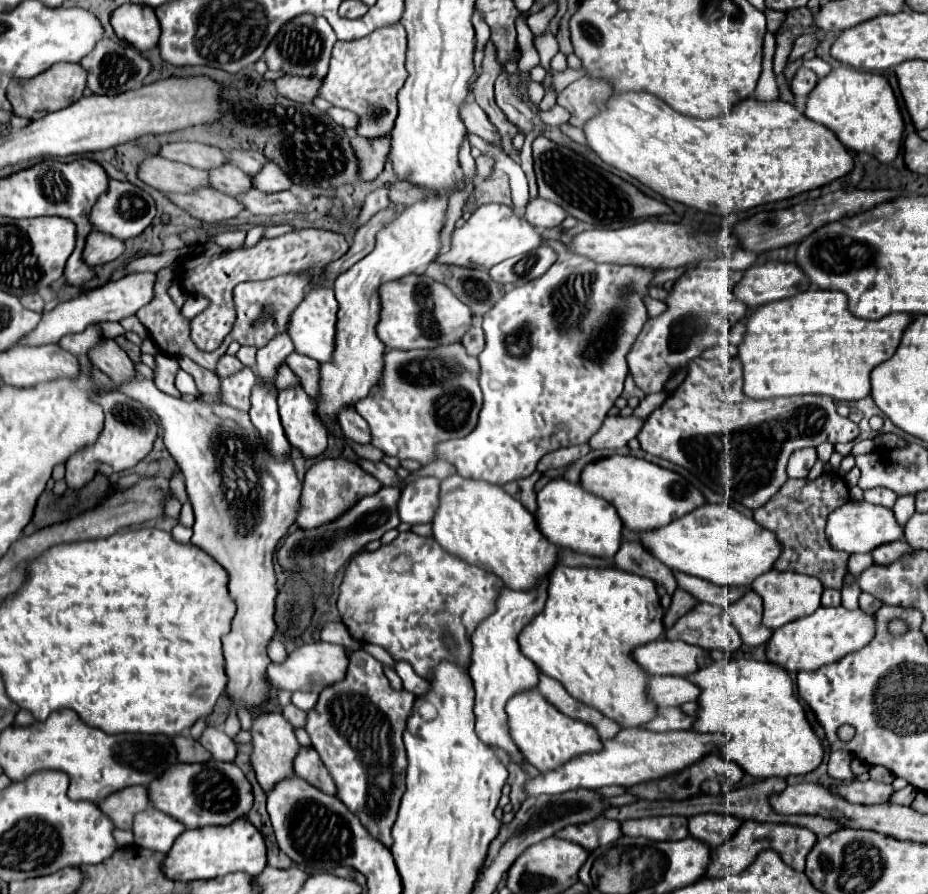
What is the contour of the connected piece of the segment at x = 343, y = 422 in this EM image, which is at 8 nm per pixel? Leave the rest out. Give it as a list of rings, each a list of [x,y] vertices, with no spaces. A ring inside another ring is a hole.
[[[345,407],[339,413],[339,425],[341,425],[341,431],[343,431],[345,439],[349,439],[353,443],[359,443],[359,445],[371,443],[369,425],[353,407]]]

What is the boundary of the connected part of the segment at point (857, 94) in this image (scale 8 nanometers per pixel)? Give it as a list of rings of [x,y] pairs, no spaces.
[[[847,65],[835,67],[829,75],[819,79],[815,89],[809,93],[805,115],[833,129],[839,141],[855,153],[869,153],[881,163],[893,161],[899,153],[903,137],[903,117],[893,89],[879,73],[857,71]]]

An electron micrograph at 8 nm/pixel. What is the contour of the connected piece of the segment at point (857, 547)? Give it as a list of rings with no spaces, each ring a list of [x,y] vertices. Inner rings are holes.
[[[849,501],[849,503],[837,507],[827,517],[825,535],[827,535],[827,541],[829,541],[831,549],[845,551],[845,553],[853,555],[853,553],[871,553],[879,545],[885,545],[885,543],[901,539],[903,529],[897,525],[895,515],[893,515],[891,509],[871,505],[867,501]]]

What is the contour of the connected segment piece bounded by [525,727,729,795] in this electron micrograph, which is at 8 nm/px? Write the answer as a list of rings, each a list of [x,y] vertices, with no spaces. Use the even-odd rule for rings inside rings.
[[[623,729],[619,735],[611,741],[603,741],[603,751],[575,757],[563,767],[549,771],[549,773],[539,773],[535,779],[527,781],[525,791],[527,795],[557,795],[565,793],[577,787],[585,789],[599,789],[605,785],[623,785],[623,787],[633,787],[645,781],[655,781],[661,777],[667,777],[671,773],[677,773],[693,763],[697,763],[703,755],[717,753],[725,743],[729,741],[727,735],[723,733],[697,733],[693,729],[689,731],[649,731],[649,729]]]

